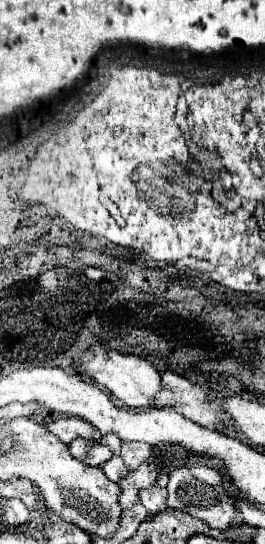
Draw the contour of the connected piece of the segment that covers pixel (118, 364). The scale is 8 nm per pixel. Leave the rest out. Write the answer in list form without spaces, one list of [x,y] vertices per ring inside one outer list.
[[[96,347],[92,351],[88,351],[82,357],[82,367],[84,371],[96,379],[102,387],[106,387],[114,397],[118,397],[126,407],[134,407],[134,409],[148,409],[154,407],[154,399],[158,395],[158,391],[162,389],[162,377],[160,373],[142,357],[134,357],[134,355],[122,355],[118,351],[112,349],[102,349]]]

